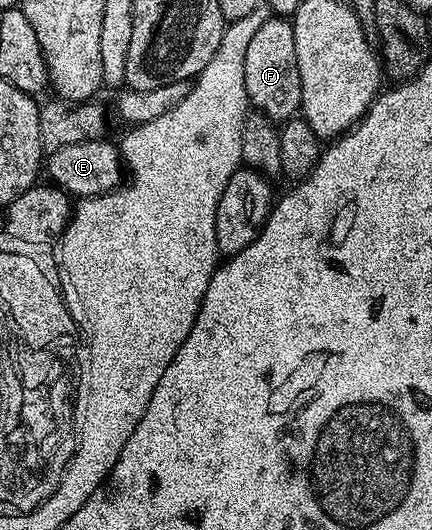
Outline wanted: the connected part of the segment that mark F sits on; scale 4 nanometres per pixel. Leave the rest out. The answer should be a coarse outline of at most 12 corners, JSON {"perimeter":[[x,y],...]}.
{"perimeter":[[288,17],[262,21],[246,45],[248,102],[280,125],[302,85]]}

